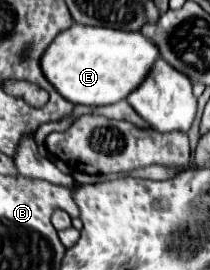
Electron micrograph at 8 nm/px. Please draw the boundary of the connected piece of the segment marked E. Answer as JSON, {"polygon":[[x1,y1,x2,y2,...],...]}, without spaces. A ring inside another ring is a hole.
{"polygon":[[75,23,47,47,41,67,51,85,73,105,111,105,127,99,151,73,159,59,157,45,141,31,115,31]]}

